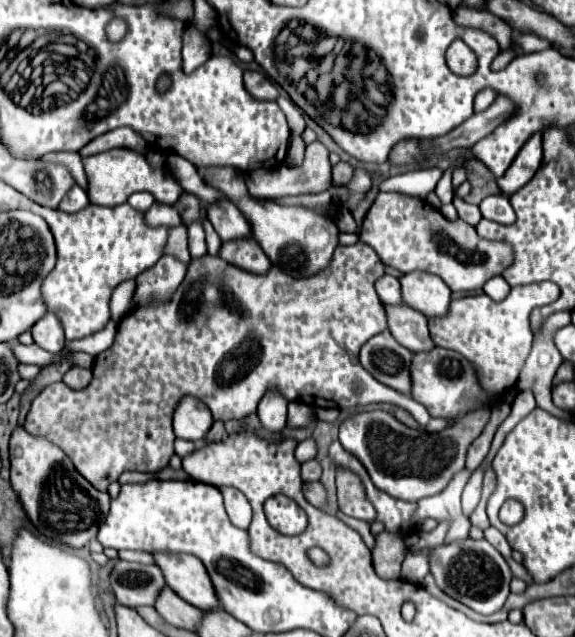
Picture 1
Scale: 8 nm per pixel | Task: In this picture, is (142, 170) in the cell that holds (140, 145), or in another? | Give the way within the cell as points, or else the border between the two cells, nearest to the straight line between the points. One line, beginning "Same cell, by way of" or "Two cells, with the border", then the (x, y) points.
Two cells, with the border (82, 158), (98, 155), (99, 153), (116, 148), (132, 149), (142, 155), (146, 155)

